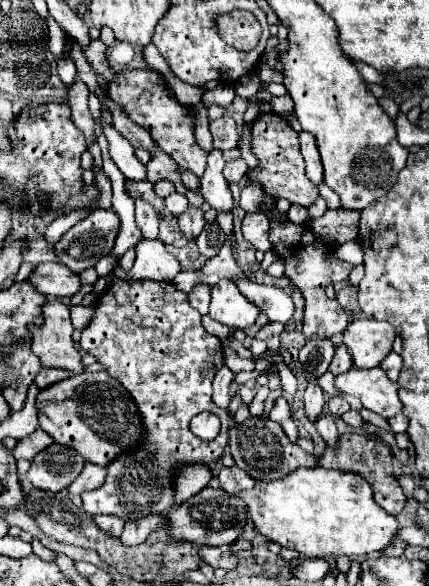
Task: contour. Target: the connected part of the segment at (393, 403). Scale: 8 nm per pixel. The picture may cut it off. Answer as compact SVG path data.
M352 368L336 376L336 388L344 394L360 398L364 408L376 412L386 420L402 412L402 404L398 398L398 384L390 382L388 376L384 376L382 368L372 370Z

